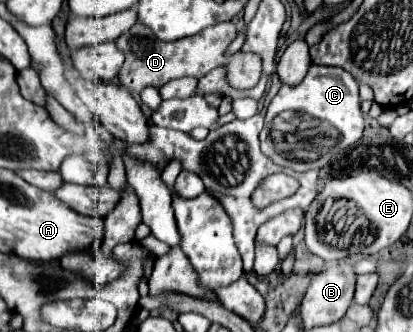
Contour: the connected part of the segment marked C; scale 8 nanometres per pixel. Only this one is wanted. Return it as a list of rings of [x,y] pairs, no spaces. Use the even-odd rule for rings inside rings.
[[[312,64],[298,86],[282,86],[266,110],[266,122],[260,132],[262,152],[278,166],[306,172],[306,168],[324,168],[334,154],[360,140],[364,116],[360,110],[358,82],[350,72]]]

